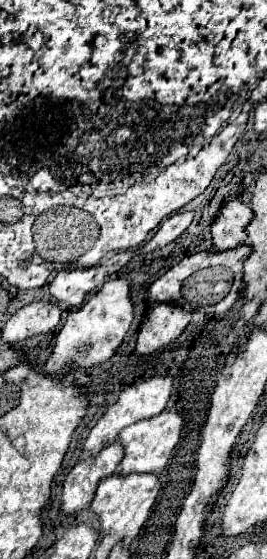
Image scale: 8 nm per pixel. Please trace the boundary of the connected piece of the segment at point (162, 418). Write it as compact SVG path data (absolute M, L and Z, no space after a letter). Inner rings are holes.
M163 410L159 416L155 418L147 418L147 420L141 420L141 422L135 422L127 428L123 428L119 432L119 442L125 450L125 456L119 464L119 470L123 476L127 474L133 474L133 472L147 472L147 474L159 474L169 456L171 456L171 450L175 448L175 444L179 442L179 436L181 436L181 428L183 428L183 418L175 412L175 410Z

